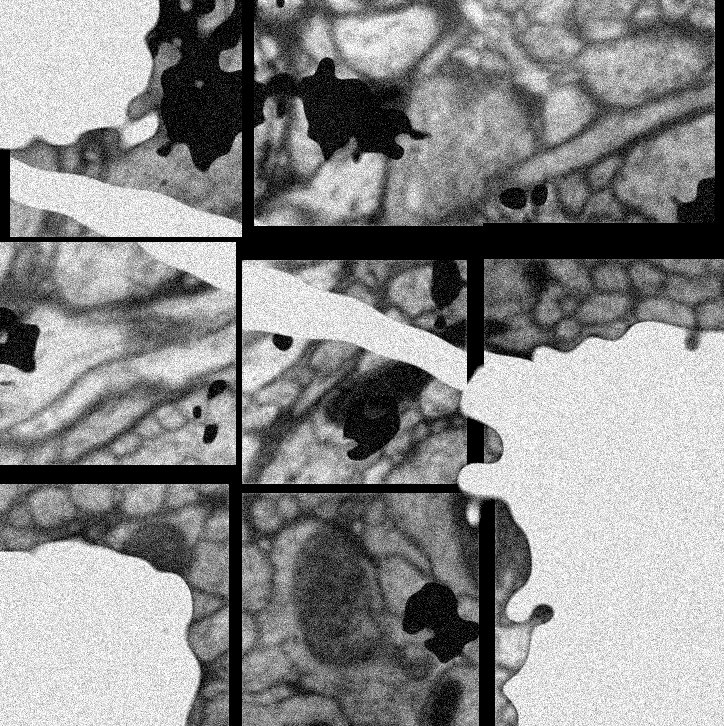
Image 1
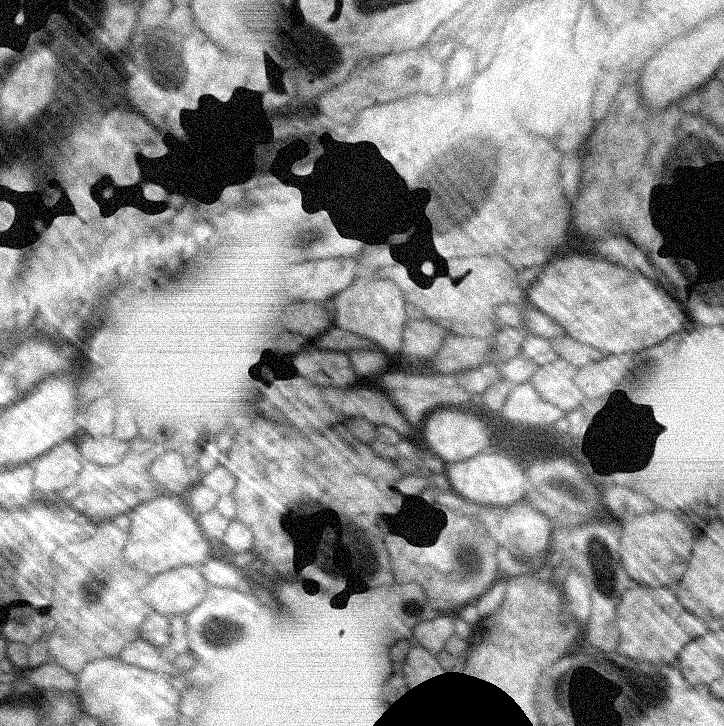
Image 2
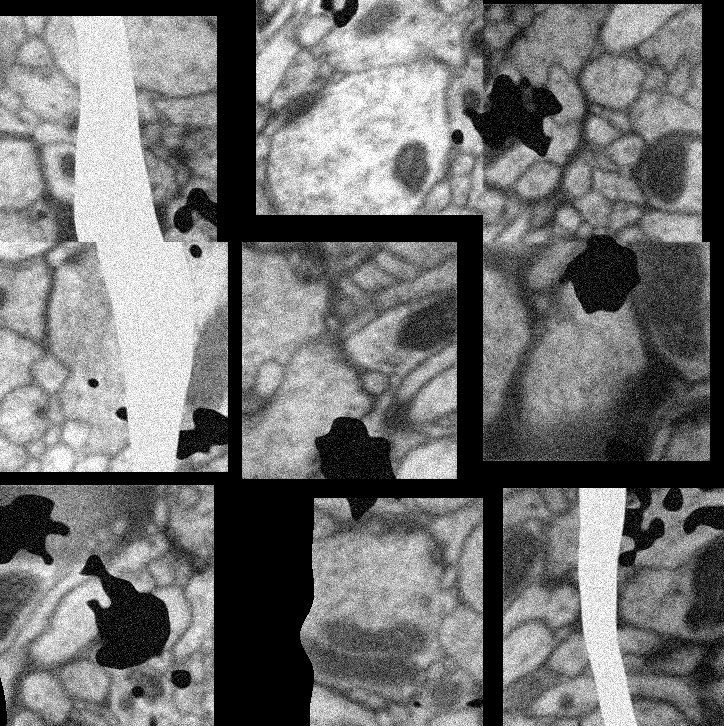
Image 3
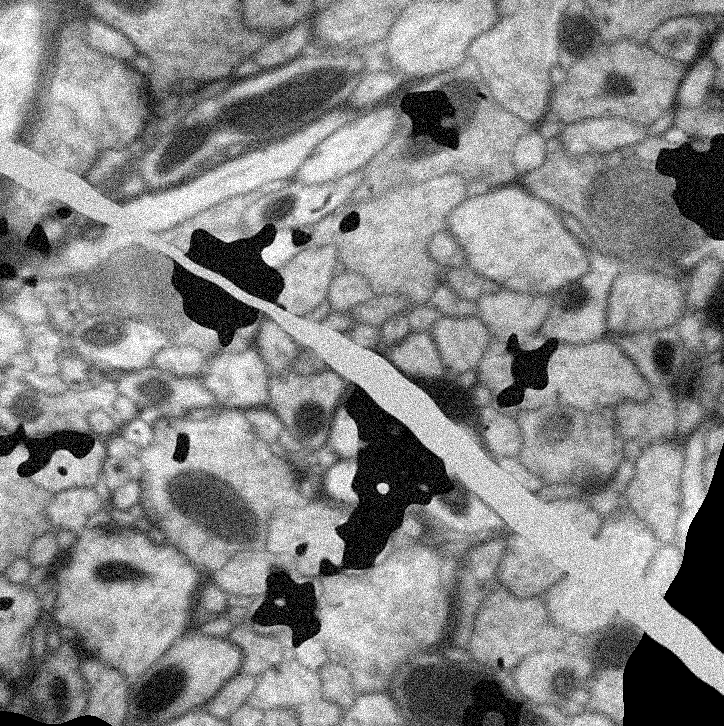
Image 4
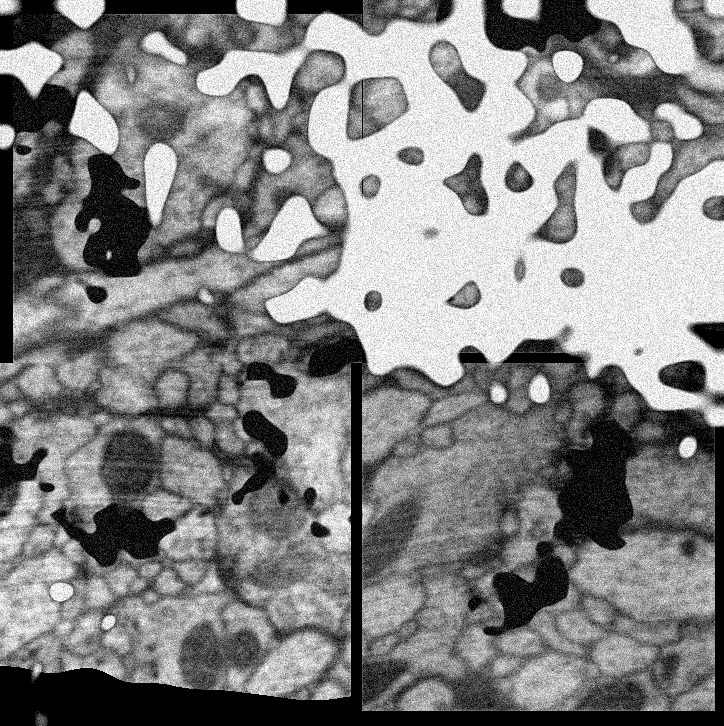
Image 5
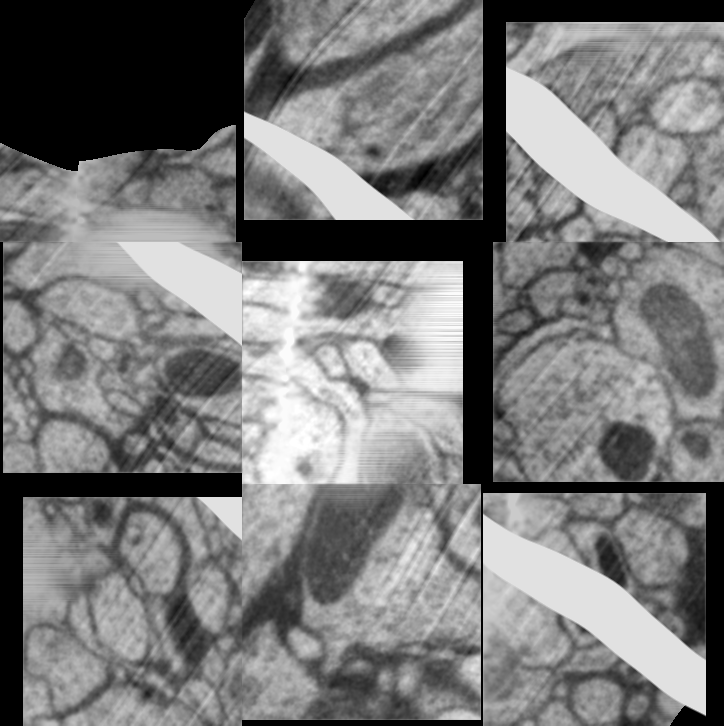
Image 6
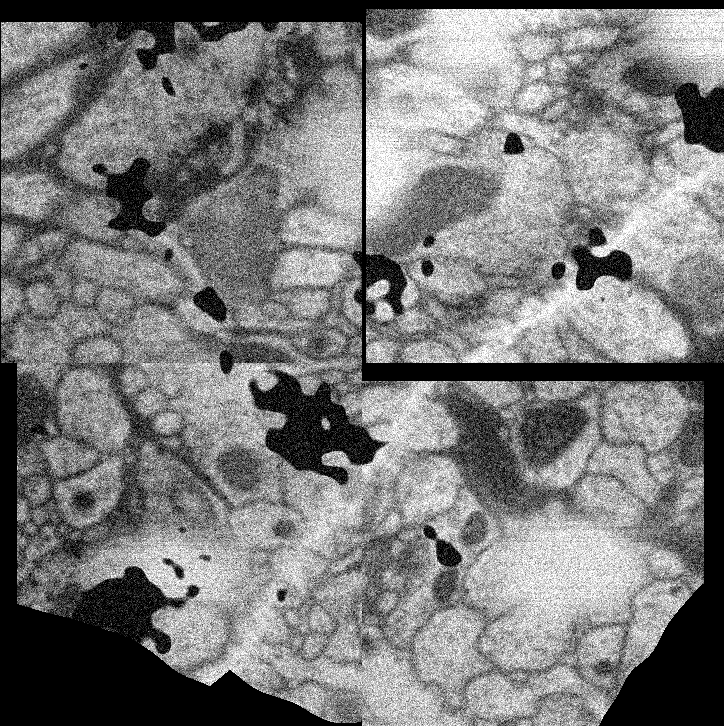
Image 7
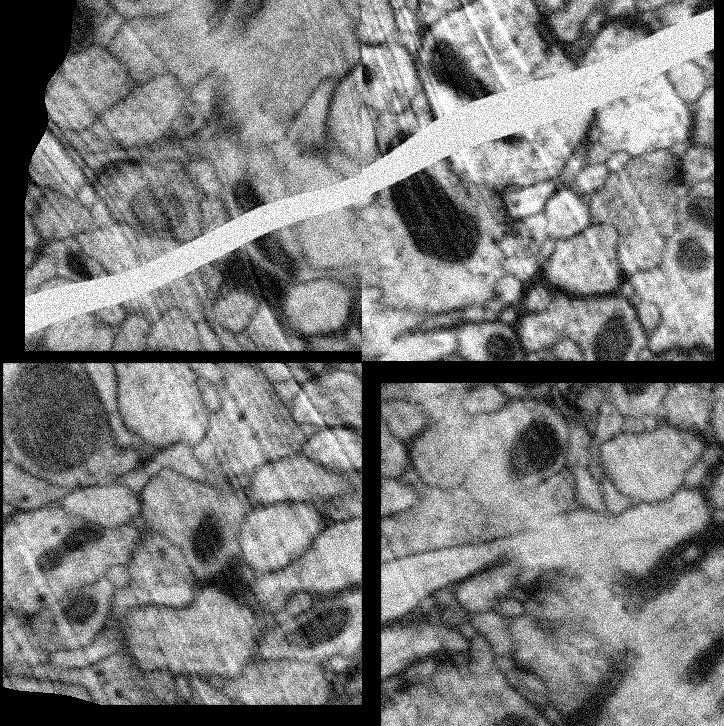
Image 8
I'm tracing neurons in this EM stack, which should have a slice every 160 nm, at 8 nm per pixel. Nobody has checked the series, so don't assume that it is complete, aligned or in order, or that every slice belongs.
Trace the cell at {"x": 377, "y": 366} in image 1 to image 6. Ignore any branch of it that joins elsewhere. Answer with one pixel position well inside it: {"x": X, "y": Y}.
{"x": 211, "y": 452}

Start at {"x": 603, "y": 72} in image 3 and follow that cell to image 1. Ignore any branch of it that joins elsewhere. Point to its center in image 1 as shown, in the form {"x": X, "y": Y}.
{"x": 422, "y": 290}

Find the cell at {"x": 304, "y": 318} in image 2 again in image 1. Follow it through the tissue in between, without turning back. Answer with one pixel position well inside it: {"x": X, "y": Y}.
{"x": 339, "y": 347}

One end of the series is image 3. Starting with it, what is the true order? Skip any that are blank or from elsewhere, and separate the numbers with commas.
3, 6, 8, 4, 2, 7, 5, 1

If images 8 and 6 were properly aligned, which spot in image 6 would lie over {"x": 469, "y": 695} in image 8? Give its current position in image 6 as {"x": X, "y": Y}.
{"x": 349, "y": 620}

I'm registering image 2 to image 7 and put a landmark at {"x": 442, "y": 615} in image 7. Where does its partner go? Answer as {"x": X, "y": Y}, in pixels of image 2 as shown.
{"x": 616, "y": 617}

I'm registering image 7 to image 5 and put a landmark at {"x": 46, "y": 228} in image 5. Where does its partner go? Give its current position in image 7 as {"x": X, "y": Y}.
{"x": 51, "y": 124}

